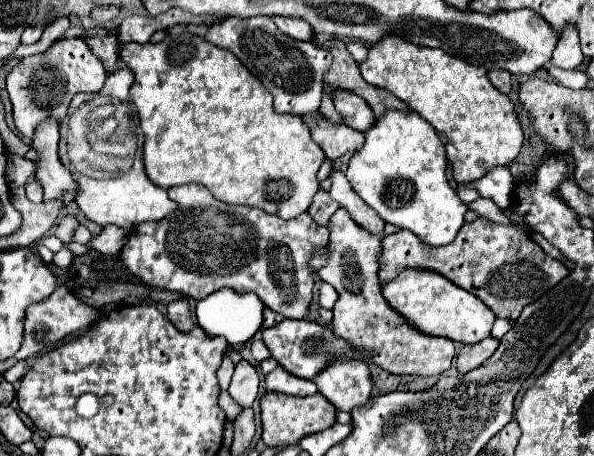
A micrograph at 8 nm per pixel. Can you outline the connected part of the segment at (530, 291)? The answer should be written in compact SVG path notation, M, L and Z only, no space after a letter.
M478 218L472 224L464 224L454 242L446 246L426 246L416 234L410 234L408 230L384 236L382 246L384 250L378 272L380 286L398 278L398 274L406 268L432 270L480 298L498 318L508 320L516 320L524 306L532 304L536 298L564 280L560 278L560 262L550 258L532 238L524 234L524 230L496 224L488 218Z

